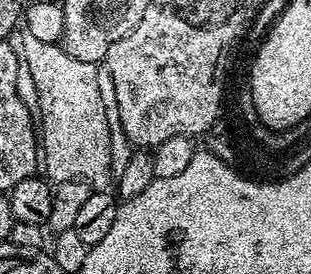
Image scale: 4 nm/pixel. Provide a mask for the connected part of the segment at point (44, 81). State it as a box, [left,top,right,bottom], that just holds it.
[19,31,114,191]

